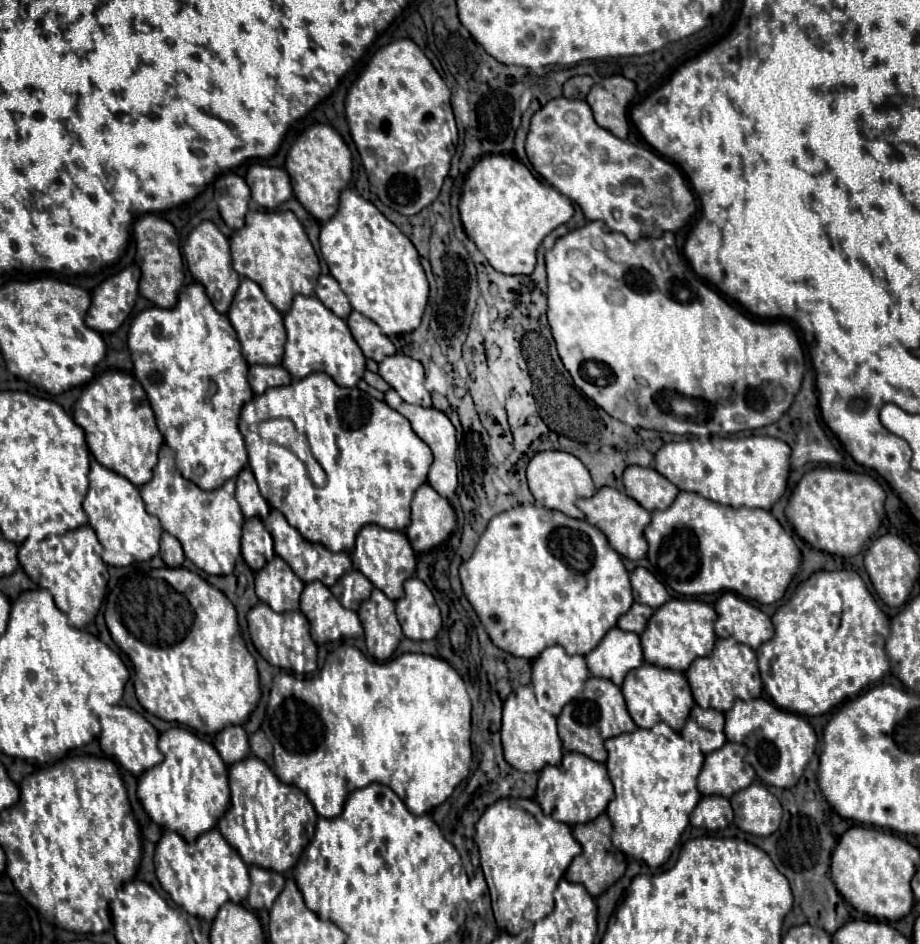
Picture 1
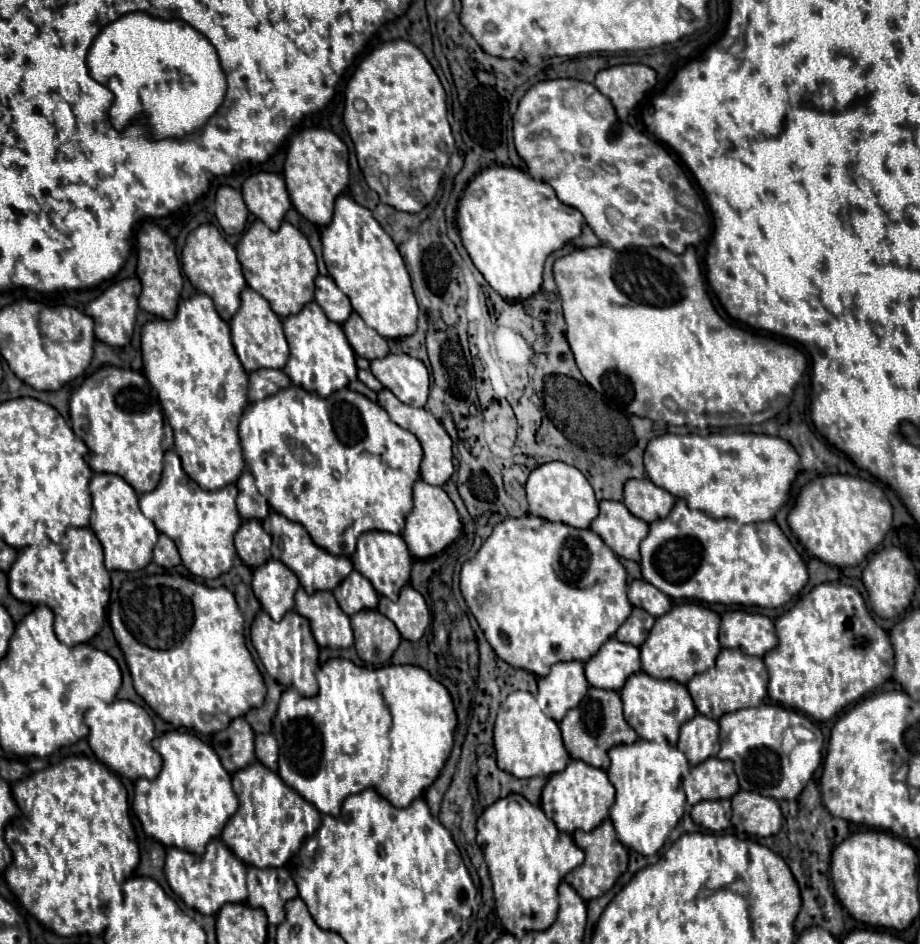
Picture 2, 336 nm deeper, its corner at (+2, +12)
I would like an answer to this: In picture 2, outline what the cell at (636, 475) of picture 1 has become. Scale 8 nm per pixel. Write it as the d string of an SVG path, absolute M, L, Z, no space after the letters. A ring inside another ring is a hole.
M645 478L645 480L629 480L625 484L623 504L633 516L651 524L667 516L667 512L671 512L675 498Z

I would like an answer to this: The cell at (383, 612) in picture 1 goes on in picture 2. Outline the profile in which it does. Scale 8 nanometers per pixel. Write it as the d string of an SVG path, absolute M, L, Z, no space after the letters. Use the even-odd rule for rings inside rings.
M361 610L351 616L351 628L355 634L355 650L367 664L387 664L401 642L395 624L377 610Z

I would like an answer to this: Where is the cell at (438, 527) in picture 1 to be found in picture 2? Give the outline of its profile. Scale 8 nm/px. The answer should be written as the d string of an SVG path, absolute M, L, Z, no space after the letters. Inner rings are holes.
M417 480L413 486L415 506L407 516L407 526L403 532L403 540L411 548L411 556L417 560L419 554L439 554L451 542L457 540L461 532L461 516L441 486L431 486L423 480Z

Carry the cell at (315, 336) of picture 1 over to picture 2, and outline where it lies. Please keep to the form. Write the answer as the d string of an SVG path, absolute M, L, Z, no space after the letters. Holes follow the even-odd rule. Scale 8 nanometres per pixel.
M309 302L299 314L287 316L283 320L283 330L291 352L283 372L287 372L287 376L295 386L327 398L333 392L345 388L349 382L357 380L353 348L349 346L341 326L327 320L317 302Z

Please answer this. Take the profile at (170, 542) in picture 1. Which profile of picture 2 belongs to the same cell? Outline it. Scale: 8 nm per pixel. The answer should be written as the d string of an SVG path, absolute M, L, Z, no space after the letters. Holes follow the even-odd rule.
M159 534L159 542L157 542L155 552L153 552L153 562L157 566L165 568L165 570L171 570L181 562L179 552L177 552L177 548L175 548L175 544L173 544L173 540L169 536Z

